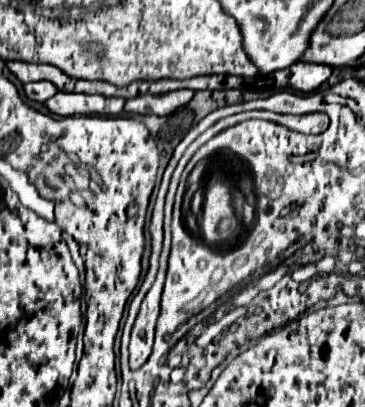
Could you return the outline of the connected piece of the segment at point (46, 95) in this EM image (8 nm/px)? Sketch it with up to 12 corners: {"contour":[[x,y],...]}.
{"contour":[[50,82],[24,84],[28,98],[46,102],[58,92]]}

